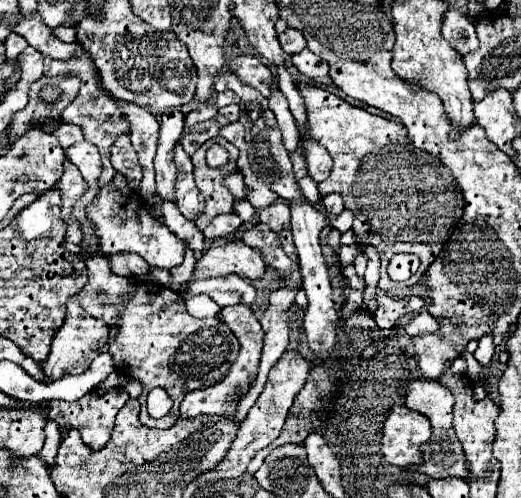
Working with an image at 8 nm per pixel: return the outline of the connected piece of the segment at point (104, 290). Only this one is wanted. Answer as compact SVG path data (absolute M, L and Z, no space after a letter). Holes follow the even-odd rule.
M106 256L88 258L86 268L88 268L88 284L78 294L80 302L90 314L100 314L100 318L104 314L104 320L108 324L120 326L118 336L110 340L108 352L112 354L114 362L120 362L120 370L124 370L124 374L142 382L142 394L138 396L138 402L142 406L140 422L148 428L174 426L178 420L180 402L188 392L214 386L226 376L230 364L234 362L240 350L236 336L218 318L208 320L192 318L186 312L184 300L178 292L152 282L134 284L124 276L112 274ZM124 292L132 292L134 298L128 304L118 304L118 296L122 296ZM98 294L104 294L108 298L108 306L104 308L104 312ZM156 386L164 388L168 396L174 400L174 406L168 412L168 416L160 420L154 420L146 414L146 396Z

